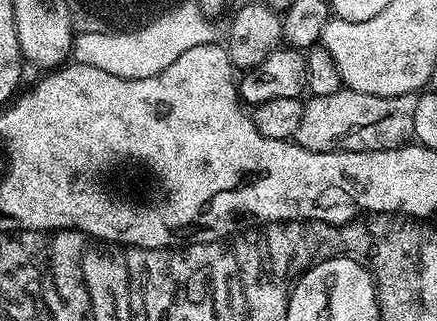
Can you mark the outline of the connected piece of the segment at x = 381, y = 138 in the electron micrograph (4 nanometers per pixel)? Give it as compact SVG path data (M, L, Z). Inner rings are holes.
M340 88L332 95L310 97L302 108L300 127L293 140L308 151L321 153L355 153L398 149L413 138L412 122L416 120L416 96L364 95L360 91Z

